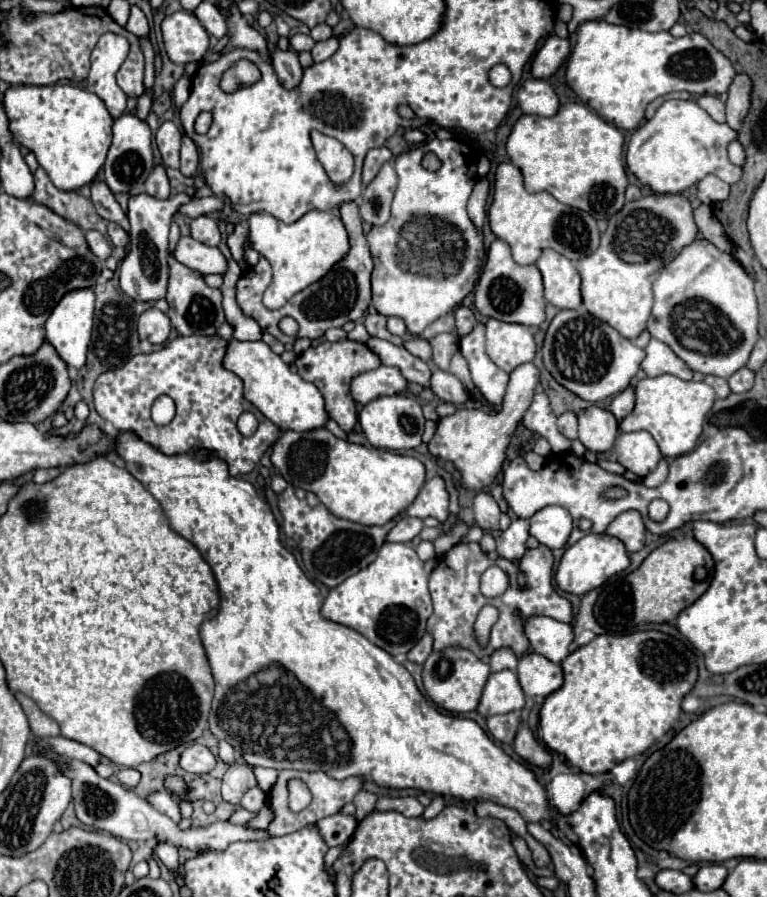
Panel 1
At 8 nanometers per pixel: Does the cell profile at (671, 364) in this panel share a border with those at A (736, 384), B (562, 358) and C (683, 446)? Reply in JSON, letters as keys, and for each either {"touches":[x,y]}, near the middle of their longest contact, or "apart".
{"A":"apart","B":{"touches":[643,359]},"C":{"touches":[669,374]}}

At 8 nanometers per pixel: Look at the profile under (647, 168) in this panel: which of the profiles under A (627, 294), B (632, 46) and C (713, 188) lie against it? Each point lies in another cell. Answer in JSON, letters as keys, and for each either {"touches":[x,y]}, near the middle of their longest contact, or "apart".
{"A":{"touches":[666,193]},"B":{"touches":[637,127]},"C":{"touches":[715,176]}}

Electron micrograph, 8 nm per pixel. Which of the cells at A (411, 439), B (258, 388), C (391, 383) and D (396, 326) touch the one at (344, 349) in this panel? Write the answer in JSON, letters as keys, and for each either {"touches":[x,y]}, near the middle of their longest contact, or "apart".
{"A":{"touches":[357,417]},"B":{"touches":[317,388]},"C":{"touches":[353,379]},"D":"apart"}

